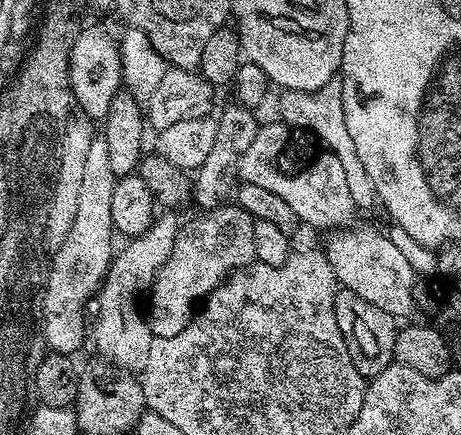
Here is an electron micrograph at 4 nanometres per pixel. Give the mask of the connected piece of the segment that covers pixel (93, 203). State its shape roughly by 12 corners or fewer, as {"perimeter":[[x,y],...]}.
{"perimeter":[[92,138],[77,218],[50,258],[43,340],[74,356],[117,235],[117,176]]}

